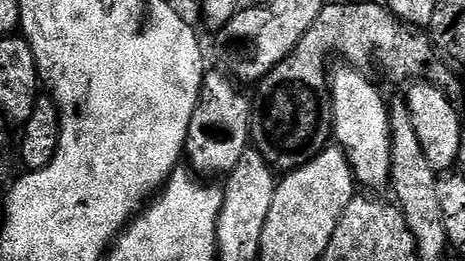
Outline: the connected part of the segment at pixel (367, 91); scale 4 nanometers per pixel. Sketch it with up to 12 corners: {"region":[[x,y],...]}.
{"region":[[332,71],[333,138],[366,191],[392,176],[387,102]]}

